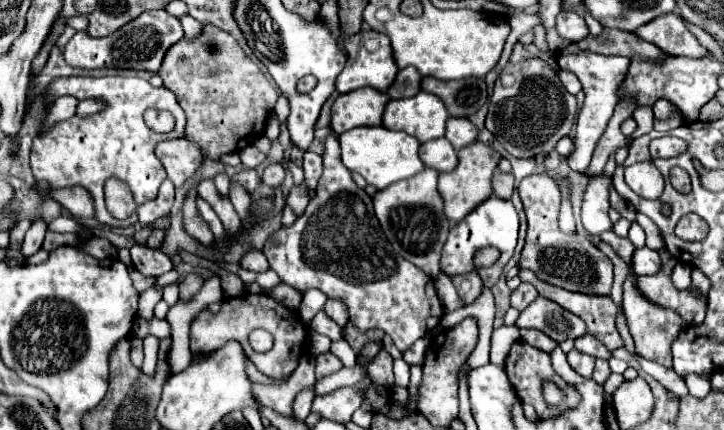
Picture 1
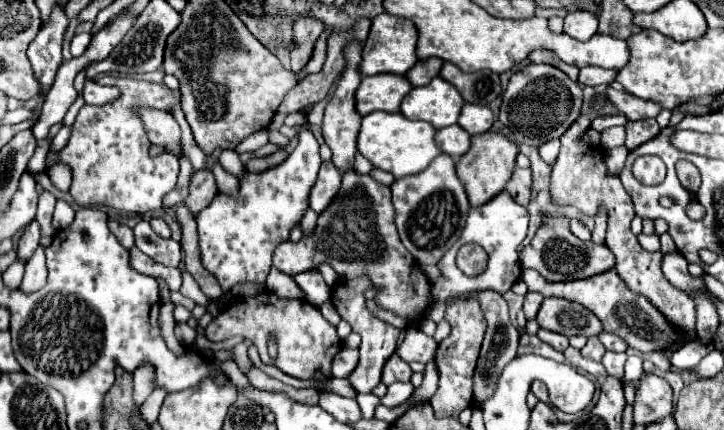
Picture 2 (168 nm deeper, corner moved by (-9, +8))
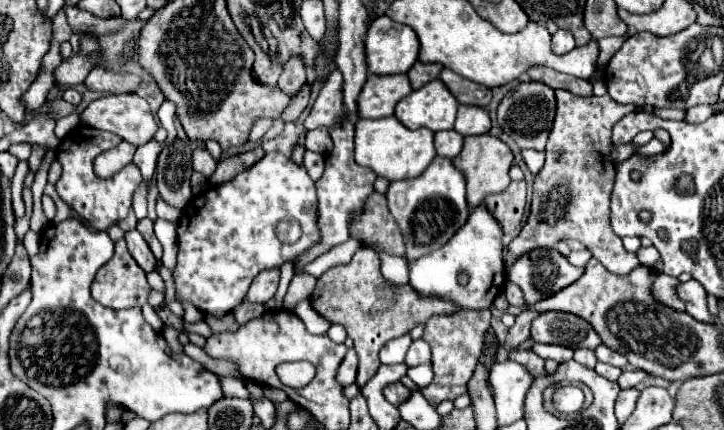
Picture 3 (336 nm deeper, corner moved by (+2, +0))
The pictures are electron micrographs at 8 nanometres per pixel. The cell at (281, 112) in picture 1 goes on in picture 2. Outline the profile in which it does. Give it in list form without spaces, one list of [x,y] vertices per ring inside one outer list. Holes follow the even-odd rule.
[[[299,16],[295,22],[295,46],[291,50],[291,70],[301,72],[311,56],[313,44],[317,36],[325,30],[325,24],[321,20],[313,20],[313,16]]]

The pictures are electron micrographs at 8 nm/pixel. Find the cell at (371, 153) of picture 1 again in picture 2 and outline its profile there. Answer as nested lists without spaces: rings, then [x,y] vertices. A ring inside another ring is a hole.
[[[373,112],[363,118],[361,132],[357,138],[357,150],[375,166],[385,172],[391,172],[395,178],[403,178],[407,174],[417,174],[425,170],[441,150],[433,142],[435,128],[429,122],[411,122],[403,114],[395,112]]]

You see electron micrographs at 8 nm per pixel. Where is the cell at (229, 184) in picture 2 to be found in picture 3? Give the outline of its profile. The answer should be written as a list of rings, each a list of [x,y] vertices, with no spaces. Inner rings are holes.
[[[198,146],[194,150],[192,160],[194,160],[194,170],[200,172],[200,174],[212,174],[216,170],[216,164],[218,164],[204,146]]]

